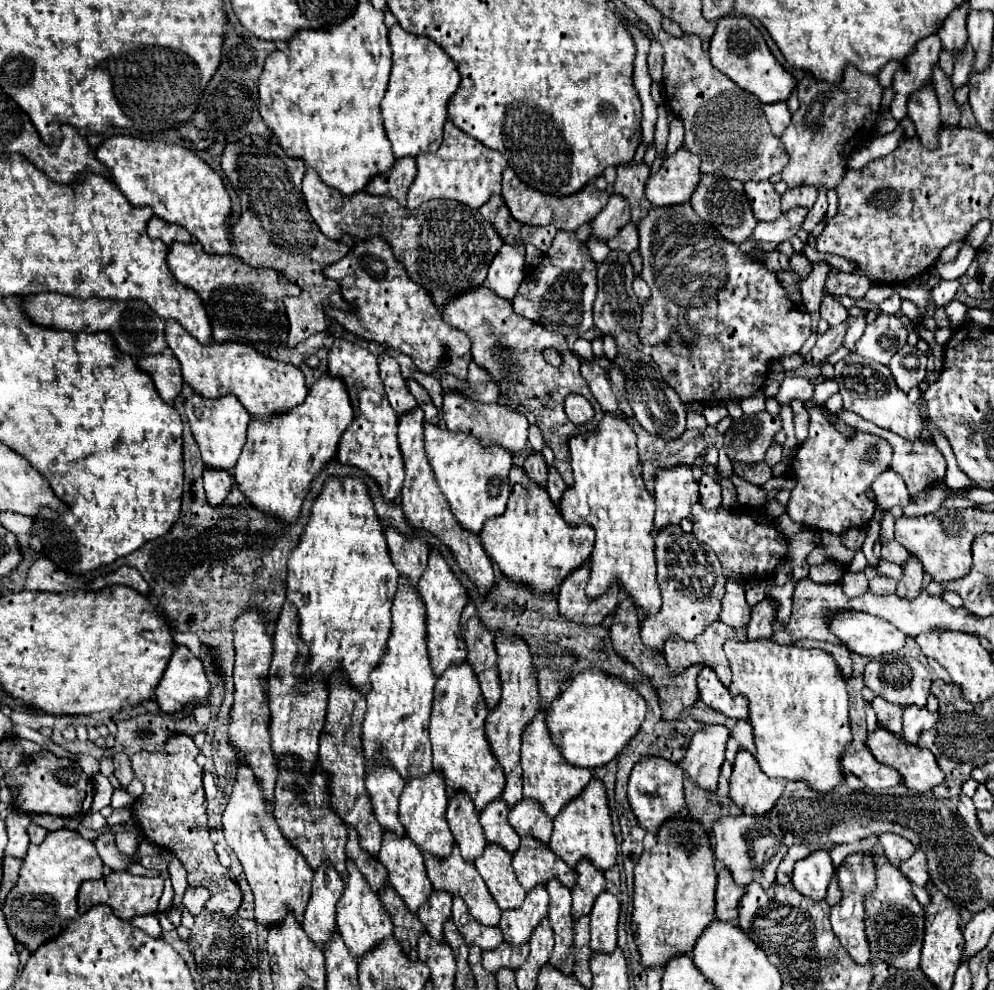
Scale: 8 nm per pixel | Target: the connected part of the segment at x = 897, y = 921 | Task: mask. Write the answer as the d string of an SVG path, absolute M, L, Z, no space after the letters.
M874 846L876 852L876 876L878 886L866 900L866 936L870 942L870 950L876 956L894 966L894 968L918 968L920 966L920 950L924 938L924 908L912 894L910 882L902 876L902 872L892 866L880 846Z

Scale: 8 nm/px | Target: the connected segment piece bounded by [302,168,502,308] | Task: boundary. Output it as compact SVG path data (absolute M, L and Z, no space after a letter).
M312 168L304 174L302 194L324 236L330 236L332 240L338 240L342 234L362 240L368 236L382 236L392 246L396 260L406 266L408 276L430 292L438 308L442 308L450 298L482 284L488 264L502 246L500 236L496 236L496 228L492 228L478 210L456 200L430 200L426 206L406 210L392 198L372 196L368 192L340 196L340 192L336 192L336 188L328 188L328 184L324 184Z

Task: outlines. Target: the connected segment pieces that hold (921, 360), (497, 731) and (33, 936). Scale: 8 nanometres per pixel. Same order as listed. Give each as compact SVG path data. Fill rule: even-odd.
M916 350L896 352L888 366L892 370L892 376L894 376L898 388L904 392L918 386L926 376L926 356L918 354Z
M496 636L496 652L498 652L498 670L502 680L502 698L496 708L490 710L486 718L486 736L490 740L492 752L504 768L506 788L502 792L506 804L512 808L518 800L522 800L522 768L520 768L520 738L524 726L538 712L538 694L536 694L536 672L532 666L532 656L528 644L524 640L504 640L504 636Z
M60 828L50 832L42 844L30 844L22 860L20 880L4 900L2 912L16 942L34 952L40 944L54 938L68 920L78 918L76 894L84 880L102 878L102 858L92 840L82 838L76 830Z

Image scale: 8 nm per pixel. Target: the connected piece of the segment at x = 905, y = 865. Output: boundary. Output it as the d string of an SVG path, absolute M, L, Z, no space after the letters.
M920 848L900 864L900 870L904 872L906 878L910 878L914 884L924 886L928 880L928 860L924 856L924 852L920 852Z

